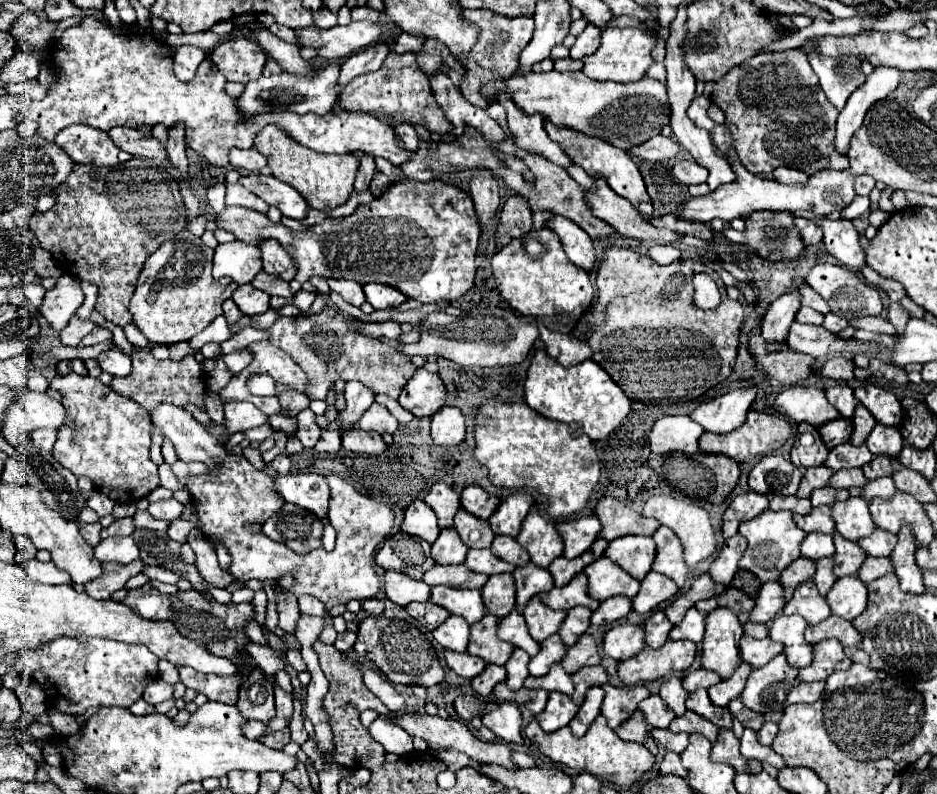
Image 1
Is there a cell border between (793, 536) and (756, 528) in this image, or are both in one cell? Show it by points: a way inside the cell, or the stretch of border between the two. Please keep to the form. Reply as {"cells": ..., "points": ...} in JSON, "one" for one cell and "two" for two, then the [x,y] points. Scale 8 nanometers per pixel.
{"cells":"one","points":[[774,530]]}

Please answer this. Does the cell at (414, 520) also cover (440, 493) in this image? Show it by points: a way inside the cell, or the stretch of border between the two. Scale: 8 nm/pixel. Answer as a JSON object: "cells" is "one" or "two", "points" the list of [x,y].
{"cells":"two","points":[[423,500],[435,512],[435,515],[438,519],[438,526],[440,527],[440,530]]}

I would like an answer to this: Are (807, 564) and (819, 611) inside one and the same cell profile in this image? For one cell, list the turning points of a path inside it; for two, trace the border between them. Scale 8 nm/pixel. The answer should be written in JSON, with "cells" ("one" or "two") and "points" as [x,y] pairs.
{"cells":"two","points":[[786,602],[789,602],[791,600],[791,597],[793,596],[795,589],[798,589],[799,585],[802,585],[805,581],[812,579]]}

